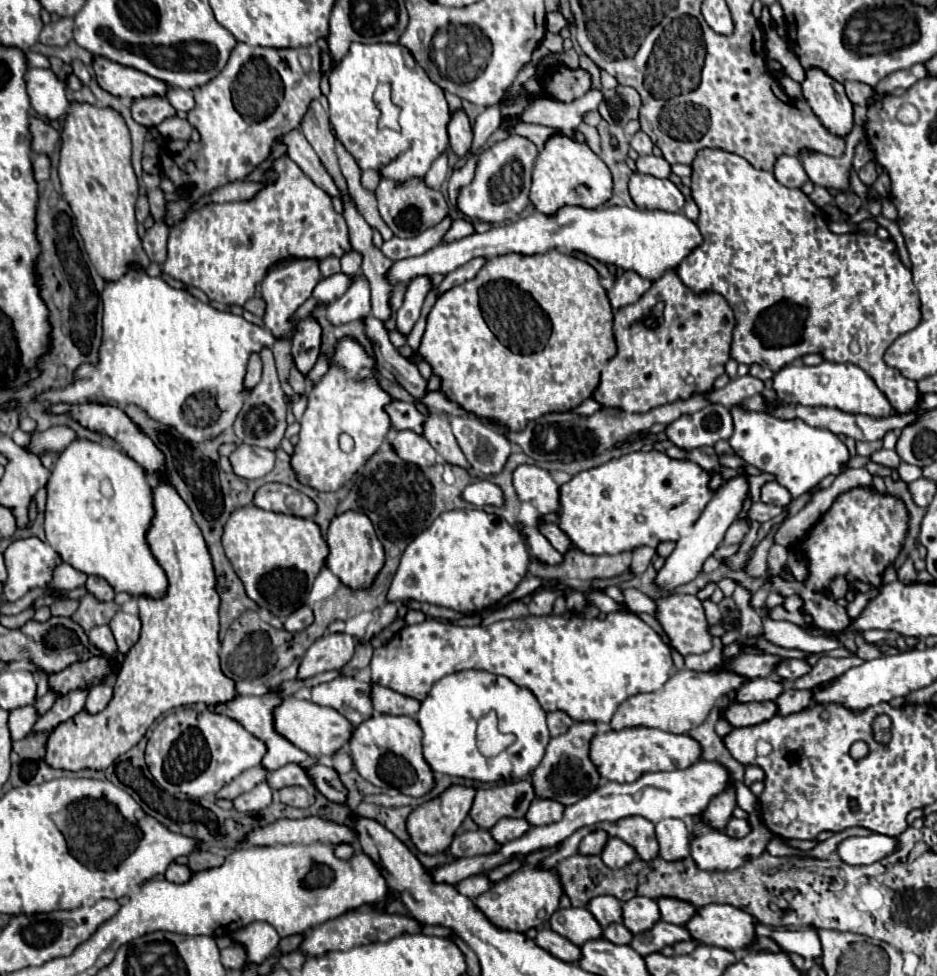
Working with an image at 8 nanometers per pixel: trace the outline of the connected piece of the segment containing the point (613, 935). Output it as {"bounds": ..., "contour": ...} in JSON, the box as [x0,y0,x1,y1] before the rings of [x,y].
{"bounds":[604,924,632,944],"contour":[[[610,924],[604,928],[604,938],[614,944],[628,944],[632,942],[632,932],[624,924]]]}

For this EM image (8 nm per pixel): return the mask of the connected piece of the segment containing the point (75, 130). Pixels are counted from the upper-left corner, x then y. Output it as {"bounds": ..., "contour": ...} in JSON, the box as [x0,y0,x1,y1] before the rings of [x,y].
{"bounds":[58,102,150,282],"contour":[[[78,102],[70,104],[62,132],[58,176],[62,182],[62,194],[76,216],[86,252],[96,266],[96,272],[106,282],[122,278],[134,266],[144,272],[150,264],[136,234],[138,180],[130,164],[130,152],[130,132],[116,110]]]}

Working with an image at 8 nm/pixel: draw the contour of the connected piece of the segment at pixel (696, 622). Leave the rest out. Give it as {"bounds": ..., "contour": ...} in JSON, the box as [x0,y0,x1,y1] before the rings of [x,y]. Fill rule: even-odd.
{"bounds":[656,594,712,654],"contour":[[[670,594],[668,598],[660,598],[656,600],[658,606],[658,622],[662,624],[664,632],[670,636],[672,646],[682,654],[704,654],[712,648],[712,636],[708,634],[708,622],[704,616],[704,608],[702,602],[696,596],[688,596],[688,594]]]}

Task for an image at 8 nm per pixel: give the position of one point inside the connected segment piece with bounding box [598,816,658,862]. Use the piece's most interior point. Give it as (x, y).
(636, 831)

